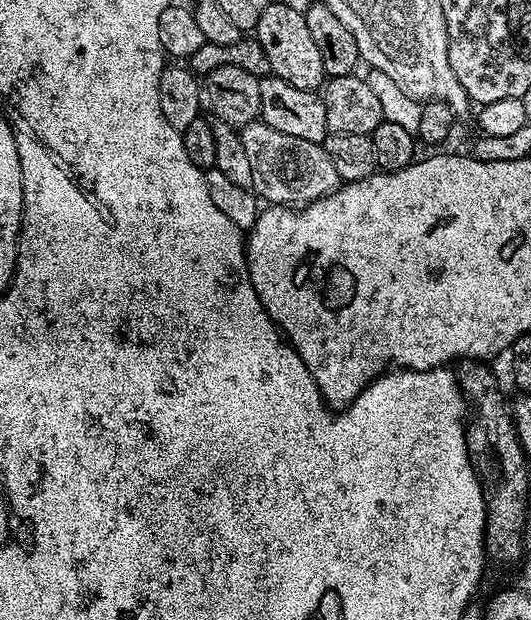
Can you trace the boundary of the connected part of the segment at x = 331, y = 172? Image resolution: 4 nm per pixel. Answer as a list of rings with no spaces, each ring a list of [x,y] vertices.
[[[261,120],[242,127],[239,139],[245,153],[249,155],[249,165],[253,171],[251,190],[264,203],[292,208],[308,206],[310,202],[335,193],[341,185],[337,168],[333,168],[333,160],[329,160],[329,152],[325,152],[325,148],[318,142],[277,132],[277,128],[269,128],[269,124]]]

